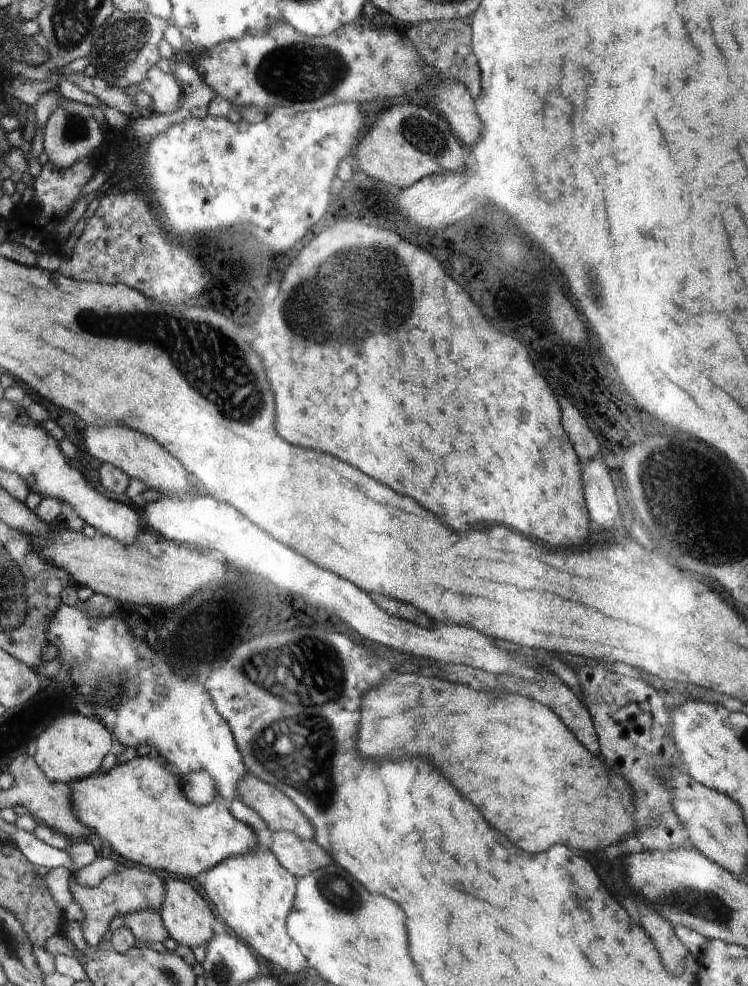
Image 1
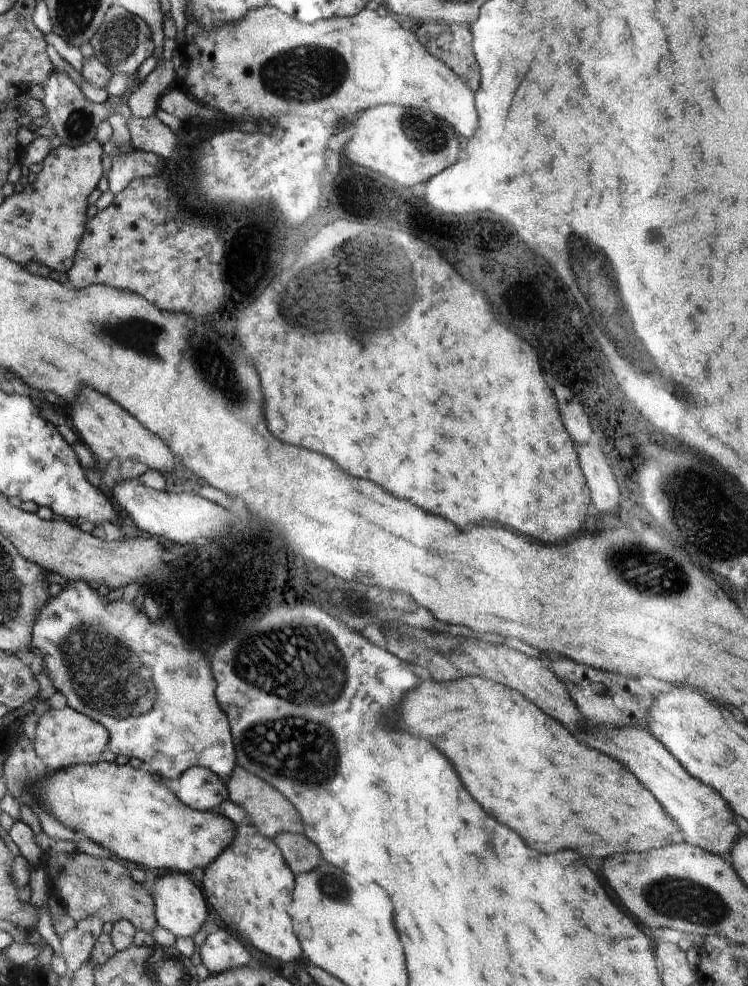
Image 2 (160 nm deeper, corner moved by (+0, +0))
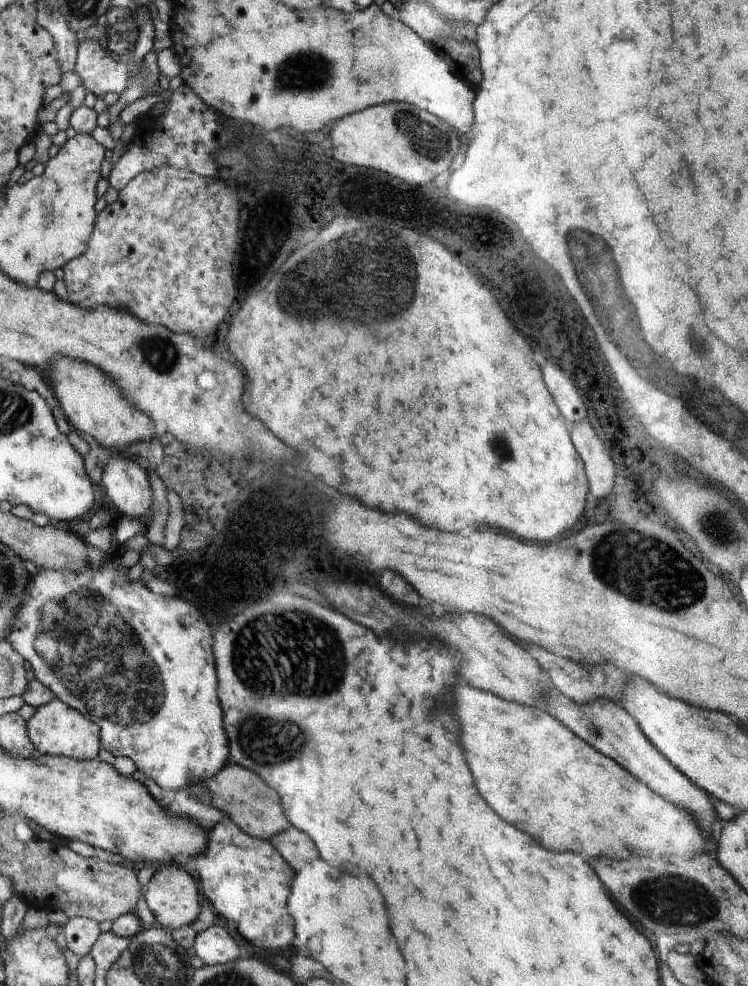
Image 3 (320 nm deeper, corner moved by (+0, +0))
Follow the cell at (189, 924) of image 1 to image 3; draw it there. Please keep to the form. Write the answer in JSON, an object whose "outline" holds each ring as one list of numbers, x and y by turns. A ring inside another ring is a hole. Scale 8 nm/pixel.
{"outline":[[163,865,152,876,144,898,146,898,148,908,156,919,155,923,162,929,169,929,171,932,184,928,188,924,192,925,201,912,201,901,196,884,190,874,178,865]]}

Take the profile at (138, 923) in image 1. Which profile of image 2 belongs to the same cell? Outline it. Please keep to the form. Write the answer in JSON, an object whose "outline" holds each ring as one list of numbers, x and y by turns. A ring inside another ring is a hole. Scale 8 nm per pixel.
{"outline":[[77,851,75,853,64,853,62,854,62,856,59,856,58,854,53,855,48,853,43,856,42,865,45,867,49,883,51,883,50,894,58,897,58,899,62,902,62,904,66,908,66,914,69,915,76,923,85,920,86,918,89,917,95,917,101,919,102,923,110,922,113,924,122,920,128,920,132,924,132,926,134,926,135,930,140,930,151,934,157,927,158,924,156,918,156,908,154,907,151,888,148,888,148,890,146,890,143,884,136,884,136,882,134,882,132,878,130,878,130,872,128,872,128,868,126,868,124,864,120,864,120,861,114,862,114,860,110,860,110,858,108,859,95,858,89,856,88,854,84,854,80,851]]}

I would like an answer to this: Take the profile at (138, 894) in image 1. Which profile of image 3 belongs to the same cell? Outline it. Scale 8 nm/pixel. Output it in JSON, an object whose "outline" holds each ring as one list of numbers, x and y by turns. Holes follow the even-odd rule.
{"outline":[[80,916,69,918,62,927,62,931,66,935,66,948,71,950,78,959,90,954,101,934,94,920]]}

